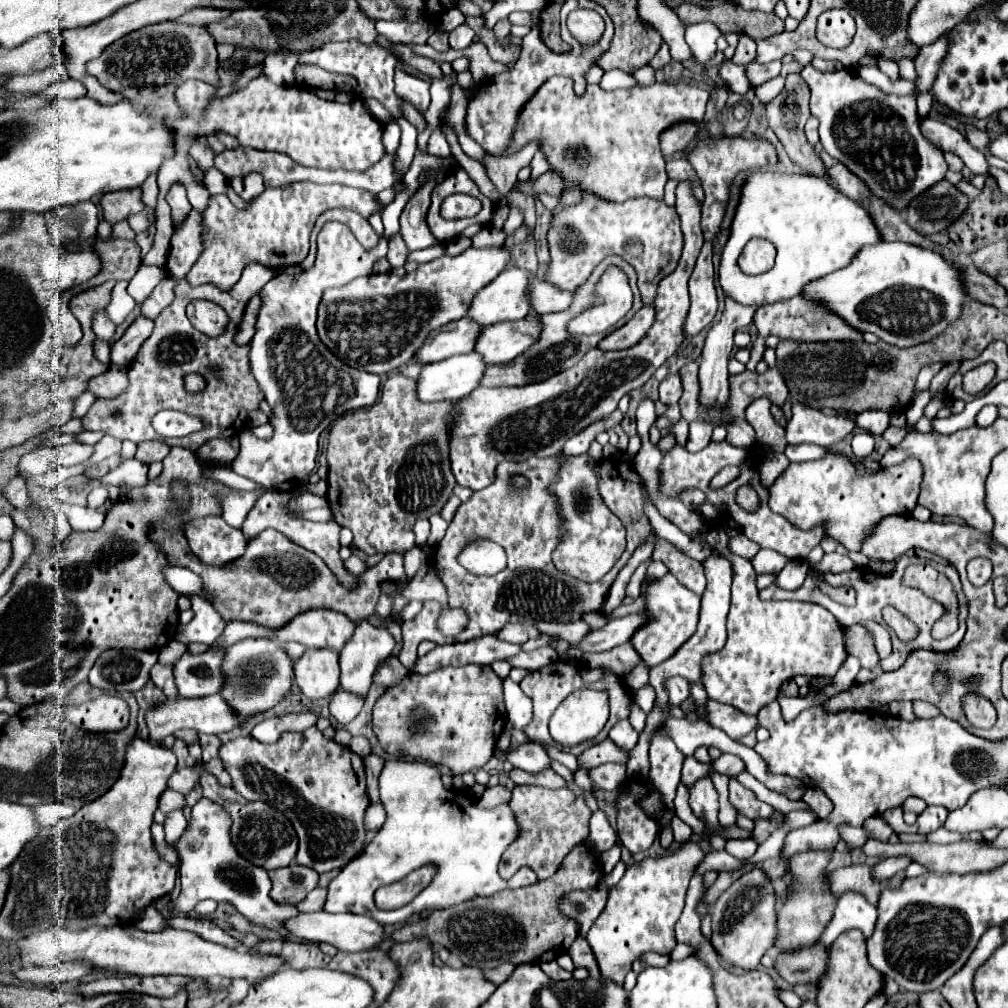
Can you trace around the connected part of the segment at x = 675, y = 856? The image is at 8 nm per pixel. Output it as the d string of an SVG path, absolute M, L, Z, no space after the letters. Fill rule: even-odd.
M686 841L672 855L644 859L626 869L620 885L610 889L604 911L586 935L604 977L612 977L622 985L626 973L632 969L632 963L642 953L656 951L670 955L676 947L674 928L684 907L686 889L694 867L702 861L702 857L702 845L698 841Z

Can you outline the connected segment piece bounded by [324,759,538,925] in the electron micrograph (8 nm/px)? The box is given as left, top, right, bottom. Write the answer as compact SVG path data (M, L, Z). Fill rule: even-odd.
M400 759L386 761L384 769L382 769L380 801L388 813L384 827L374 835L374 839L366 845L366 849L356 859L352 859L338 873L338 877L330 883L324 911L328 911L328 913L364 913L368 917L376 917L376 921L380 921L382 925L392 925L392 923L402 923L408 917L420 915L424 911L448 909L458 903L470 901L474 897L490 897L502 889L520 889L520 887L534 885L538 881L536 873L530 867L522 867L510 881L504 881L498 875L498 863L500 863L502 853L520 835L518 821L516 821L514 811L510 809L508 801L498 807L486 809L486 807L478 807L478 799L472 799L472 797L460 795L454 799L454 793L444 787L442 773L436 765L422 763L422 761L400 761ZM424 865L434 865L436 875L432 877L430 885L424 887L416 895L414 901L410 901L408 905L394 909L394 911L380 911L374 905L374 891L380 885L390 885L394 881L400 881L408 873L412 873L414 869L424 867Z

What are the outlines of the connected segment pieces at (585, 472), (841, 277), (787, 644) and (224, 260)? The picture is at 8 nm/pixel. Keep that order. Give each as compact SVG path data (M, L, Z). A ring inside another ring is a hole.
M588 455L564 457L560 481L552 485L552 493L558 499L560 515L564 519L564 527L568 529L568 533L552 553L552 561L562 573L588 583L602 579L614 567L626 547L626 529L622 521L614 513L608 513L606 505L602 503L592 465L596 465L596 459Z
M910 243L868 245L848 267L808 283L802 293L808 299L824 301L858 331L872 331L902 349L944 333L960 317L966 299L962 271L940 253Z
M722 527L710 529L708 543L732 561L736 573L726 623L728 641L720 653L704 659L702 683L708 697L736 705L736 709L744 709L744 713L758 713L760 705L776 699L780 683L794 679L796 675L834 677L848 657L846 627L816 603L762 601L758 597L756 573L750 561L730 553L726 531Z
M298 181L286 187L266 189L250 203L248 211L238 211L226 195L212 195L210 207L202 213L204 225L208 225L208 249L204 249L200 261L196 261L188 273L190 285L212 283L218 289L228 291L238 283L248 261L264 261L264 265L272 265L274 269L302 263L304 255L308 253L308 239L318 215L336 207L352 209L362 217L382 211L382 205L372 193L336 183L318 185Z

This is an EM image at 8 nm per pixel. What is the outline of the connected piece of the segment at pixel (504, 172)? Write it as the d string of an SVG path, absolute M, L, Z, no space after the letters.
M530 143L516 157L506 157L506 159L498 157L498 159L494 159L494 156L486 155L484 166L487 176L492 179L492 183L496 185L496 189L502 195L508 195L508 191L516 183L516 173L530 163L530 159L534 157L536 149L538 149L538 145L536 143Z

